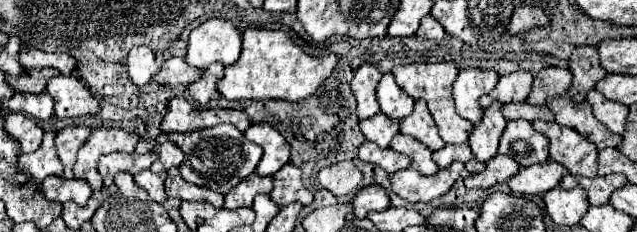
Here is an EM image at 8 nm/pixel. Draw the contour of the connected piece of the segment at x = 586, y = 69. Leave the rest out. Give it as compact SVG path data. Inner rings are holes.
M581 45L573 51L573 55L569 57L569 71L573 73L573 83L567 89L567 97L575 103L585 101L587 91L591 91L595 83L607 75L607 71L599 63L597 49L589 45Z

